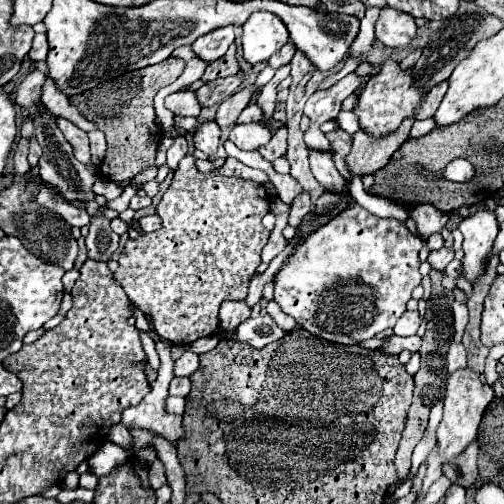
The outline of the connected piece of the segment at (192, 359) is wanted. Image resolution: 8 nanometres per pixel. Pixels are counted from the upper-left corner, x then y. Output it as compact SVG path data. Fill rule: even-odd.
M185 351L177 361L175 361L175 375L177 377L189 377L199 369L199 357L191 351Z

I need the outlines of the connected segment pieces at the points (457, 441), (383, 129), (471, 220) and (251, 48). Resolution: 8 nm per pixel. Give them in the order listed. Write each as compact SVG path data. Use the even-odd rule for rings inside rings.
M461 369L461 371L455 371L453 375L449 375L447 387L445 387L445 399L443 399L443 403L445 403L443 419L435 431L437 449L439 449L439 457L443 459L443 463L453 461L457 455L461 455L465 451L465 447L471 441L475 441L481 417L483 417L487 405L493 401L493 397L495 397L493 387L487 383L481 383L477 373L473 373L471 369Z
M385 61L381 65L381 71L363 87L355 115L359 117L359 123L365 131L369 131L375 137L383 137L383 135L395 131L405 117L411 117L411 115L415 119L433 117L445 91L447 91L447 81L441 81L423 97L423 91L419 87L415 87L411 81L411 71L401 71L399 63L395 63L395 61Z
M479 211L467 219L461 221L459 231L463 233L463 277L469 283L479 283L479 279L487 271L487 261L495 243L495 237L499 233L499 225L495 219L495 213L491 211Z
M253 13L243 25L243 57L249 63L267 61L287 41L289 31L275 13Z

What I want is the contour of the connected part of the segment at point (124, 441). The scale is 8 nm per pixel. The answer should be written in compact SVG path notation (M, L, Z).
M117 423L117 425L113 425L113 427L111 427L109 439L111 439L113 443L123 445L123 447L129 447L129 445L131 445L131 435L129 435L129 429L127 429L125 425L121 425L121 423Z

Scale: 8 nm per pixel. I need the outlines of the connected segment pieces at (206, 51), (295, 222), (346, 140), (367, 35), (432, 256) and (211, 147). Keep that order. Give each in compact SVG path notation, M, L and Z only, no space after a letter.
M229 25L229 27L221 27L217 31L211 31L203 37L199 37L191 47L201 59L213 61L213 59L219 59L221 55L225 55L225 51L229 49L229 45L233 41L235 41L235 31Z
M301 193L293 203L291 203L291 211L289 211L289 225L291 227L299 227L301 219L309 213L311 209L311 201L307 193Z
M337 129L337 131L327 133L327 139L329 139L331 147L333 147L333 161L335 161L337 169L339 169L339 173L349 179L349 169L347 169L345 157L351 151L351 135L345 133L345 131L341 131L341 129Z
M367 7L367 13L365 17L361 19L361 31L357 35L357 39L353 41L351 45L351 55L349 59L345 61L343 69L341 69L335 75L326 77L319 85L319 90L325 90L332 87L337 81L343 79L345 75L353 73L361 63L363 63L363 53L371 53L373 51L373 45L375 45L375 21L379 19L379 13L381 13L383 7Z
M443 247L443 249L431 251L431 253L429 253L429 257L427 257L427 261L429 261L429 265L431 265L433 269L443 271L443 269L453 261L453 249Z
M215 121L203 123L197 127L195 131L195 149L203 151L205 155L215 155L219 149L219 137L221 137L221 129L217 127Z

